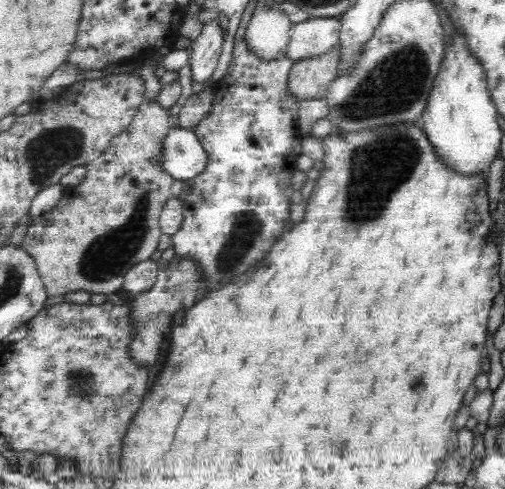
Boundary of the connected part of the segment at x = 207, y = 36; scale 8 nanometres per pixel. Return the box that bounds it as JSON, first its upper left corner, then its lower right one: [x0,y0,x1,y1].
[187,20,224,85]

